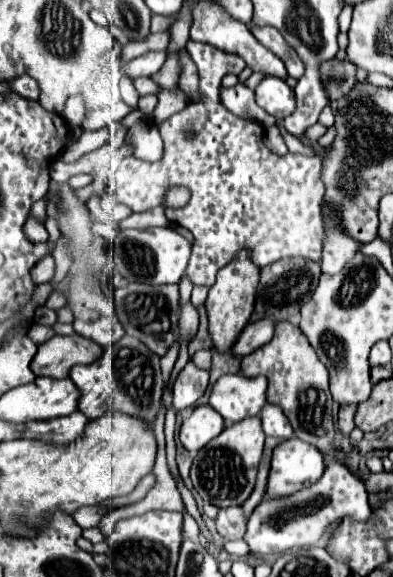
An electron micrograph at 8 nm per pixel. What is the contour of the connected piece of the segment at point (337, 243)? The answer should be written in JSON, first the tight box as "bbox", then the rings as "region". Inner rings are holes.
{"bbox":[322,206,358,274],"region":[[[330,206],[328,212],[324,214],[324,224],[326,224],[326,246],[322,252],[322,272],[336,274],[358,252],[358,242],[352,242],[350,238],[346,238],[346,234],[342,234],[342,230],[338,230],[334,206]]]}

